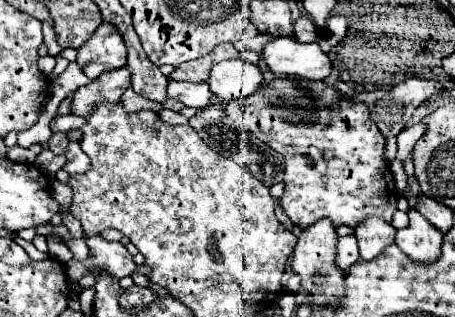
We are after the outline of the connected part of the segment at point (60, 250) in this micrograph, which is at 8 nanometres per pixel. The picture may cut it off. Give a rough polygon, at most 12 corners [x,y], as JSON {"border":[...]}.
{"border":[[47,237],[49,257],[61,263],[73,259],[65,243]]}

